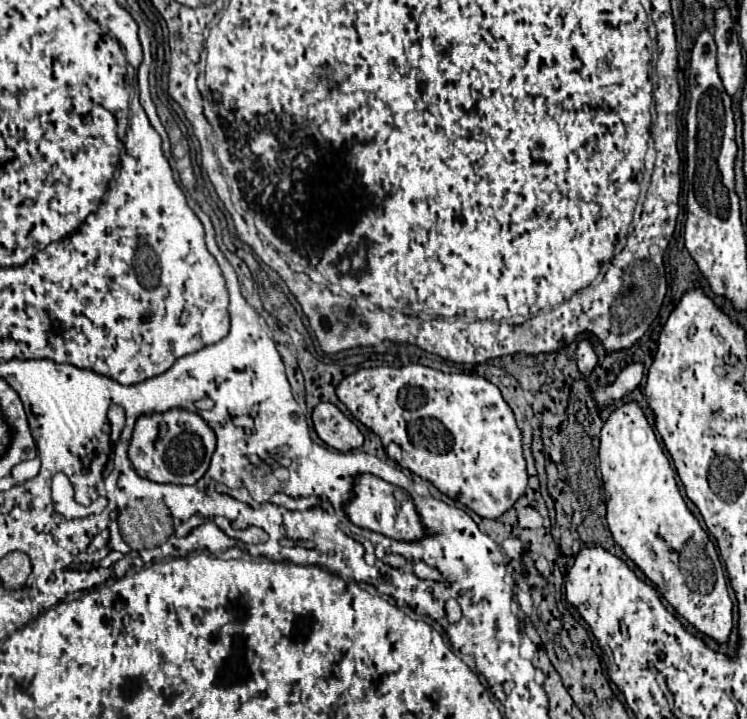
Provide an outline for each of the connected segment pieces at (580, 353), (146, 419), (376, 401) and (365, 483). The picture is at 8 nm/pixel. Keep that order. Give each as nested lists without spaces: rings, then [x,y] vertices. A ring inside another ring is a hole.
[[[580,340],[578,342],[578,350],[576,350],[576,360],[578,360],[578,368],[580,372],[592,372],[596,362],[598,362],[598,356],[596,356],[596,350],[592,346],[590,340]]]
[[[172,408],[168,412],[144,414],[136,420],[128,456],[134,470],[142,478],[160,484],[196,484],[208,470],[214,448],[216,448],[214,430],[206,424],[206,420],[200,414],[182,408]],[[186,442],[190,448],[186,448]]]
[[[408,364],[400,368],[360,368],[340,380],[336,396],[356,420],[380,436],[384,448],[390,444],[400,448],[402,454],[396,462],[402,468],[432,482],[442,494],[462,502],[478,516],[498,518],[524,494],[528,472],[522,450],[522,432],[498,386],[486,378],[470,374],[444,374],[422,364]]]
[[[370,474],[360,476],[360,480],[354,484],[354,498],[346,504],[346,514],[356,526],[368,528],[372,532],[380,532],[394,540],[418,542],[426,536],[426,530],[420,522],[420,514],[414,506],[412,496],[406,490],[402,490],[394,484],[388,484],[380,478],[374,478]]]

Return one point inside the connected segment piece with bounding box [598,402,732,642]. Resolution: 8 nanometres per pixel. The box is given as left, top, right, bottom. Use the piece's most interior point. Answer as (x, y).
(646, 513)

